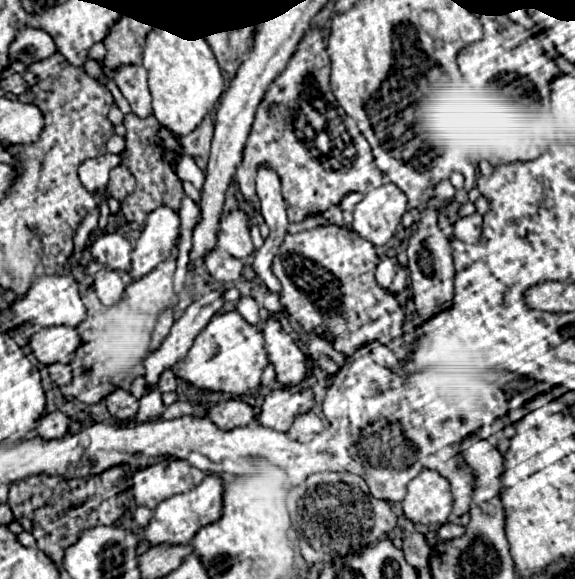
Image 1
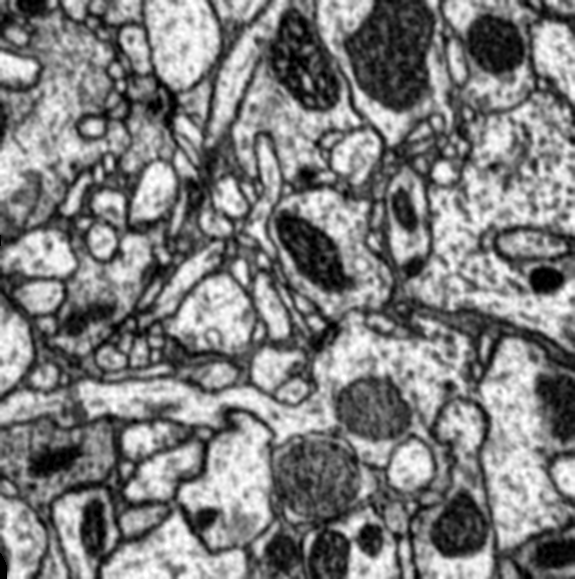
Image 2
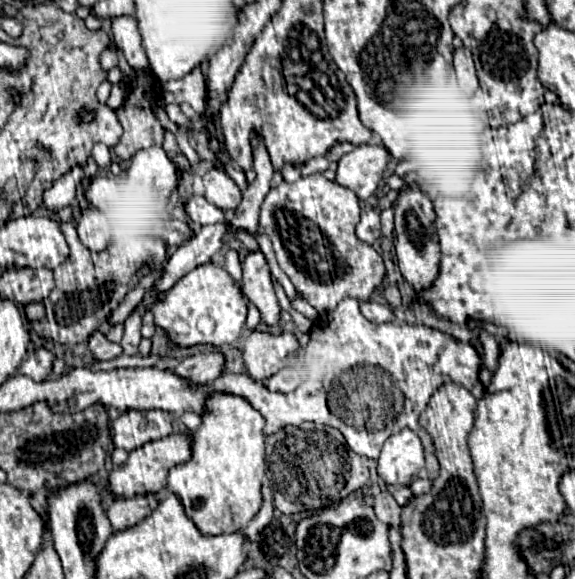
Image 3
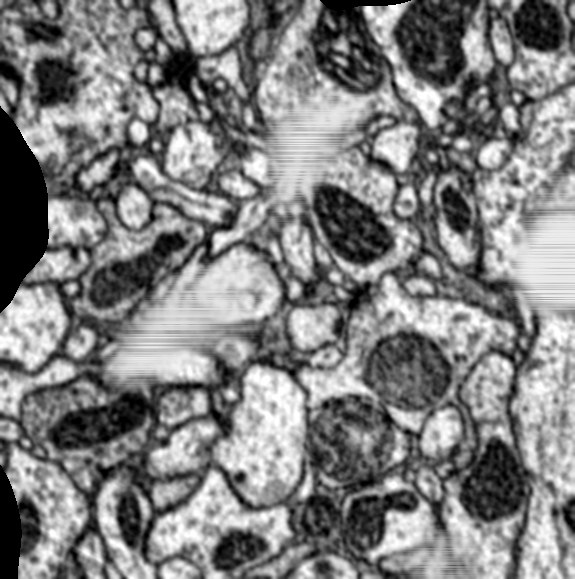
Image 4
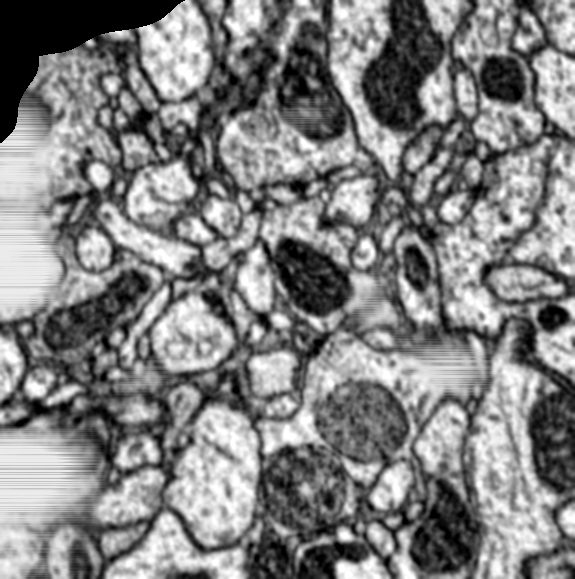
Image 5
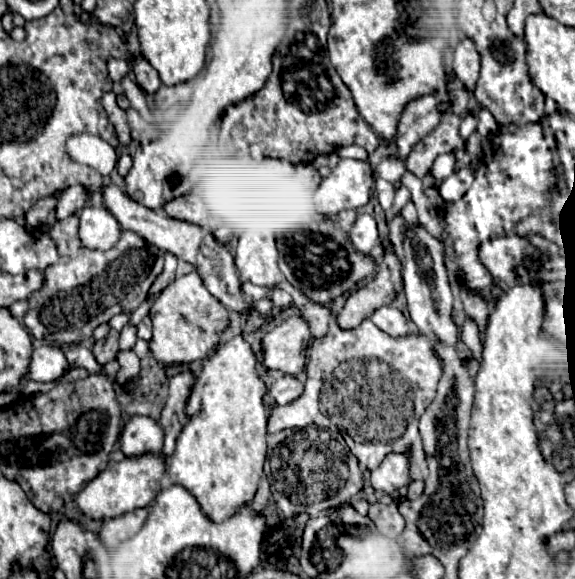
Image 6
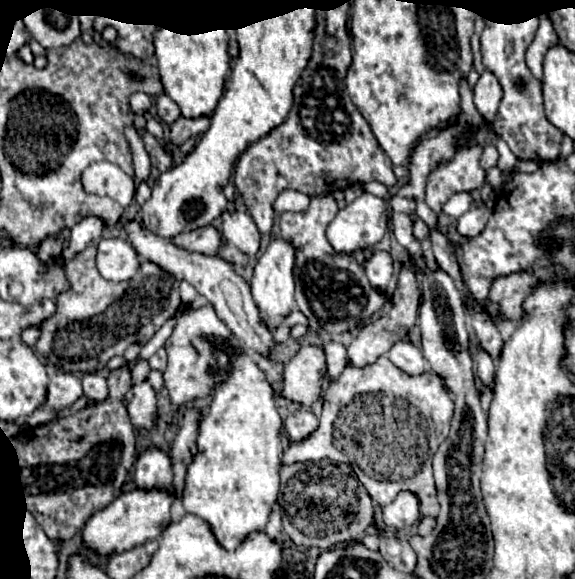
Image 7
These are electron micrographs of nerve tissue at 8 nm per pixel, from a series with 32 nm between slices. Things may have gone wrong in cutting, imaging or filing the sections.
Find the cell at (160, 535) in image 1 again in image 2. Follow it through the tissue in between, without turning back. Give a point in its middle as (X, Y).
(156, 481)

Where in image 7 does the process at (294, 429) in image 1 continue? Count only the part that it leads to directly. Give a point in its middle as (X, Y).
(301, 424)

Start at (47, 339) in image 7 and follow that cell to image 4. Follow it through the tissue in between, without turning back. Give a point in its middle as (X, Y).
(127, 265)

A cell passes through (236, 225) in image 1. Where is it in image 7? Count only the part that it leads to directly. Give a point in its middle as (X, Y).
(239, 230)

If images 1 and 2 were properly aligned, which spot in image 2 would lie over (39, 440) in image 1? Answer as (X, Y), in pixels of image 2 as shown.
(25, 391)

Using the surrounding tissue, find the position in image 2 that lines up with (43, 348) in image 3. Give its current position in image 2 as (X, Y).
(51, 360)

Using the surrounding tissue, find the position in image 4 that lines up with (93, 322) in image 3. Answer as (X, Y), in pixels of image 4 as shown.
(133, 299)

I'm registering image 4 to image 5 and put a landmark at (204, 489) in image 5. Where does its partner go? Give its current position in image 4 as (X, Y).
(251, 443)

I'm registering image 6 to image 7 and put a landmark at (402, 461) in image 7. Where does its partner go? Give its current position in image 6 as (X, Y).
(389, 426)

